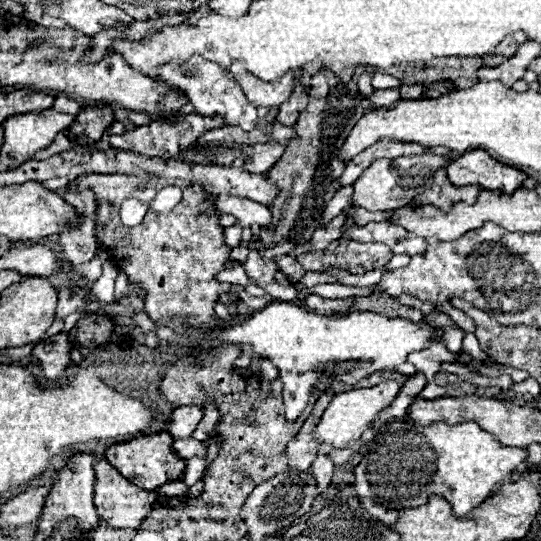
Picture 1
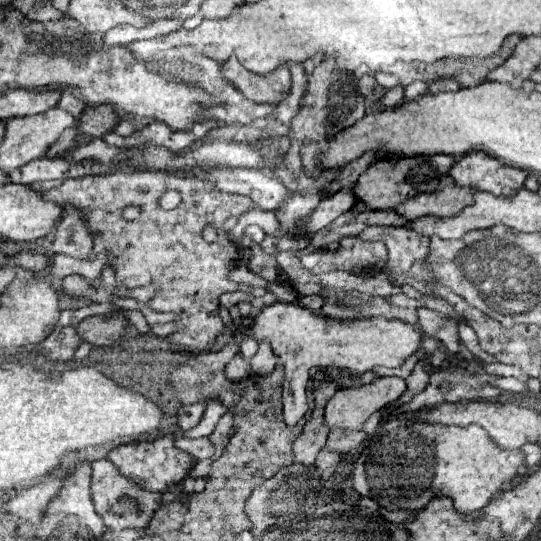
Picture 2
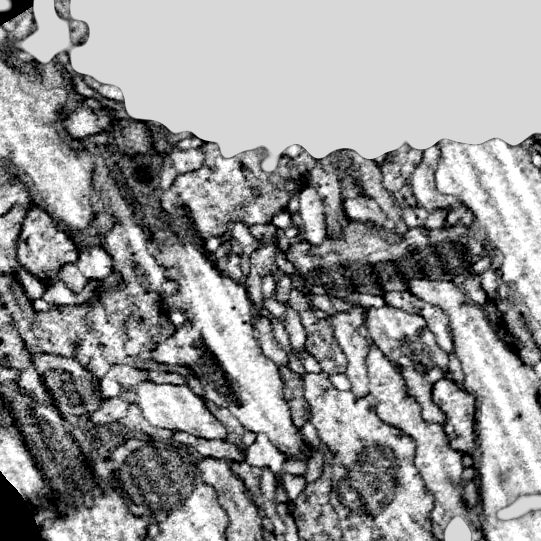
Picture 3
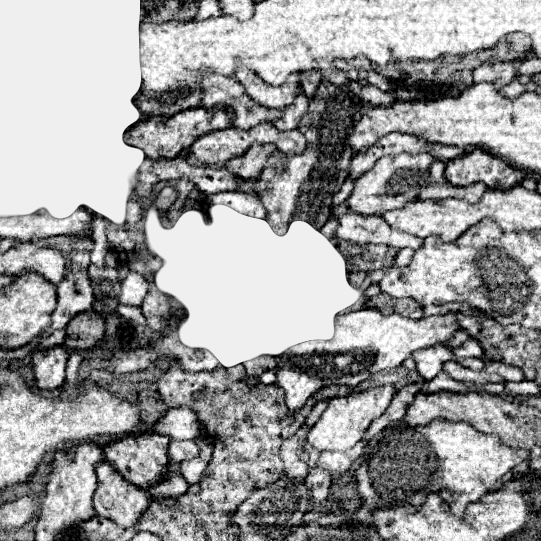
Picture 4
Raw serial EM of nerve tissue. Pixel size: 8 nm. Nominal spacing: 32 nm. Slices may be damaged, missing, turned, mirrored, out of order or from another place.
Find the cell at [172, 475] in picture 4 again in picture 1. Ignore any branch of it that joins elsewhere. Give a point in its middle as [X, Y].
[177, 490]

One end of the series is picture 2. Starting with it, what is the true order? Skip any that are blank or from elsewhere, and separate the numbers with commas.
2, 1, 3, 4

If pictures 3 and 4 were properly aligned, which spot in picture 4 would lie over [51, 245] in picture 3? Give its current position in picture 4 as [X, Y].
[146, 452]

